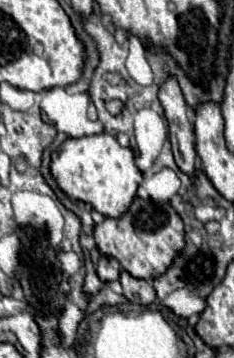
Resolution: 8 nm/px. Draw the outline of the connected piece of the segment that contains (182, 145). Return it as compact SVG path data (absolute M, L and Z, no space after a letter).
M169 76L161 84L159 100L169 122L169 138L173 144L175 162L183 172L193 174L197 164L197 152L193 150L193 120L175 76Z

